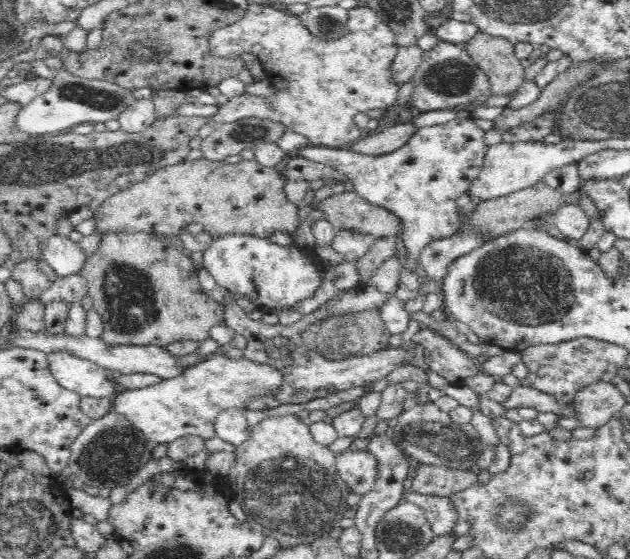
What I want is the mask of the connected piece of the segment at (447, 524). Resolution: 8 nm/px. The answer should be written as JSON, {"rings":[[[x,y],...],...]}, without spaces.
{"rings":[[[406,488],[402,501],[418,506],[425,513],[435,536],[448,535],[457,525],[457,514],[448,497],[437,495],[423,495],[411,488]]]}

